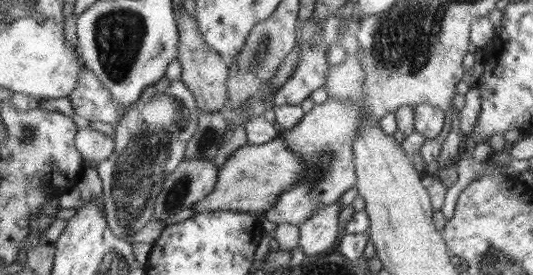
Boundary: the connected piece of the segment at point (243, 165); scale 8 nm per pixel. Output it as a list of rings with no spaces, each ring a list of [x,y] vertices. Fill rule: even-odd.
[[[281,135],[265,144],[239,147],[226,158],[218,169],[215,188],[192,208],[196,213],[204,211],[237,211],[257,214],[271,210],[277,204],[277,197],[288,191],[306,171],[298,152],[290,150]]]

